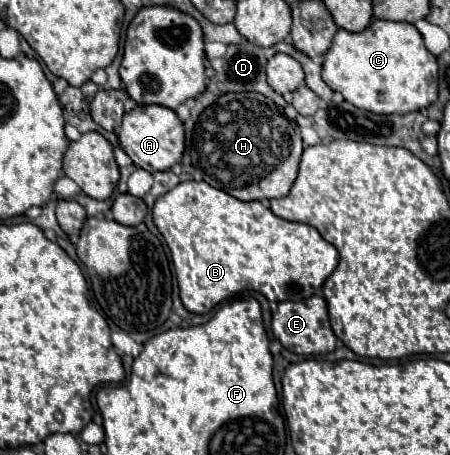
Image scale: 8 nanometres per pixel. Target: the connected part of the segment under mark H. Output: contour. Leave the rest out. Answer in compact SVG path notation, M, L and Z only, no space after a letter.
M241 92L241 94L223 94L217 102L205 108L195 124L191 138L191 160L197 170L201 170L203 180L237 200L273 200L289 194L301 160L301 136L293 120L283 116L283 112L259 92Z

